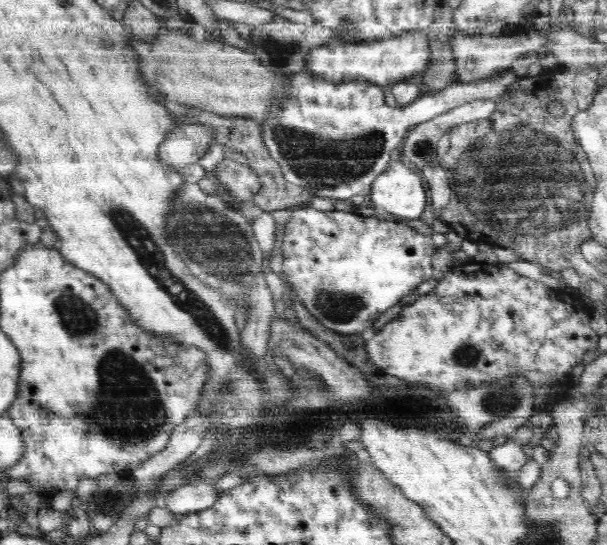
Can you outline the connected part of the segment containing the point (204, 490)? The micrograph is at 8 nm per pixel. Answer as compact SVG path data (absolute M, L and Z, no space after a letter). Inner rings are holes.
M195 480L167 494L167 508L176 516L188 515L213 506L217 502L218 493L214 481Z

